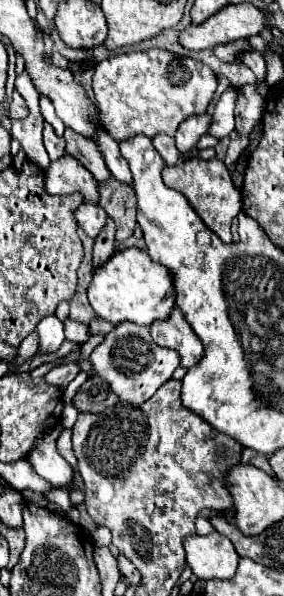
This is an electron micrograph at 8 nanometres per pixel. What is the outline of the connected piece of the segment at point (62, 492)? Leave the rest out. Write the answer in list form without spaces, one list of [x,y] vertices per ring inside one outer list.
[[[50,489],[50,491],[44,493],[44,497],[46,497],[50,503],[56,503],[58,507],[62,507],[64,513],[72,507],[72,501],[70,501],[66,489]]]

